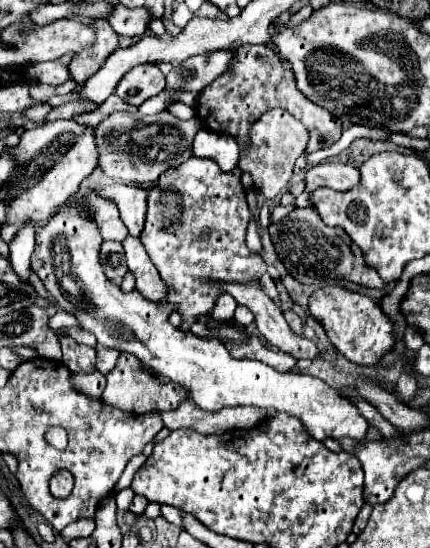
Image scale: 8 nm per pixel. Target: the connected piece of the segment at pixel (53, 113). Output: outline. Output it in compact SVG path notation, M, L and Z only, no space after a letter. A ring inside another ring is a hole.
M62 103L62 105L56 105L50 109L44 123L52 123L58 119L74 119L76 115L82 115L82 113L86 113L86 111L78 103Z

